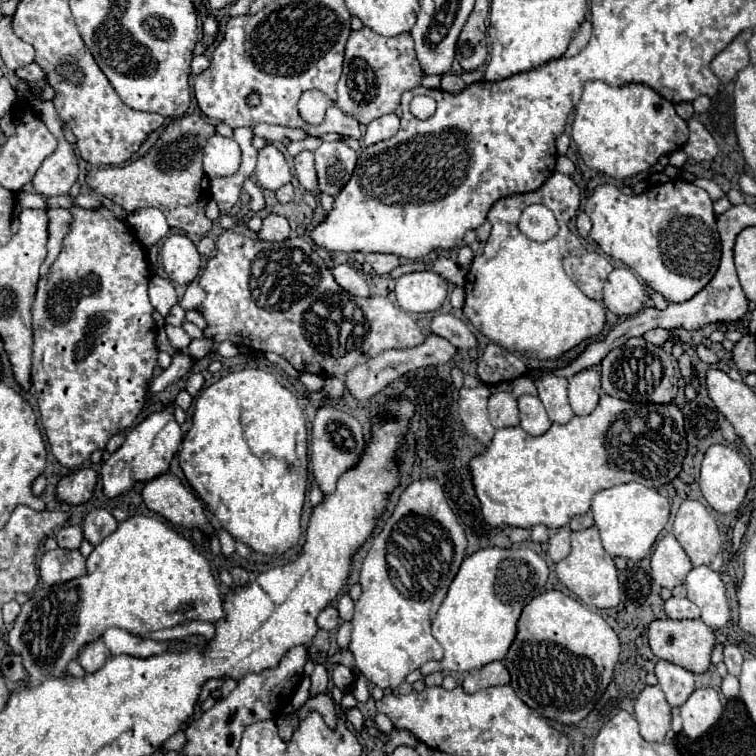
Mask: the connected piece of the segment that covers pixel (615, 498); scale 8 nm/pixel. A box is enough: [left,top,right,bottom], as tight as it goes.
[592,483,670,561]

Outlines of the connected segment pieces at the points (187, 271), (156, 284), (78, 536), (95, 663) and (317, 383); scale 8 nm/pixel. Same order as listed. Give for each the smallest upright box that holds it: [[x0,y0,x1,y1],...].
[[162,235,200,283],[148,275,178,317],[56,525,84,549],[78,639,106,673],[300,373,324,391]]

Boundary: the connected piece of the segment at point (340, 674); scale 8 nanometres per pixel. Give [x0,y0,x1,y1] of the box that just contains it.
[332,665,356,693]

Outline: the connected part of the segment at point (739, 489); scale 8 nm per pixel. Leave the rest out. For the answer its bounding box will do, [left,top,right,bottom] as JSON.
[700,445,750,513]

